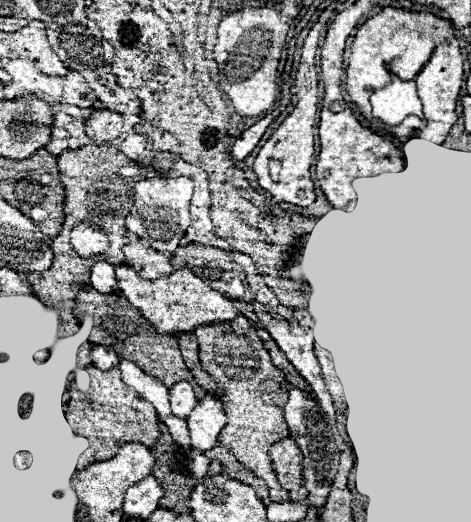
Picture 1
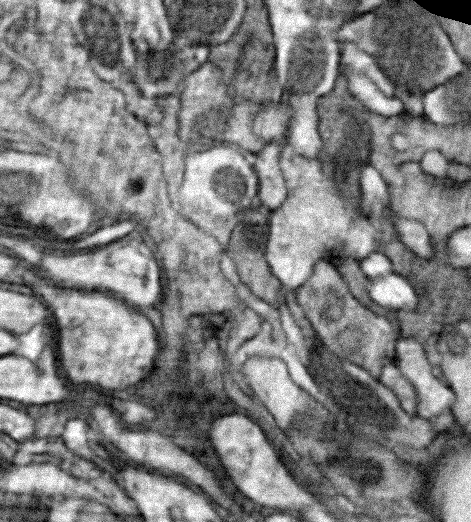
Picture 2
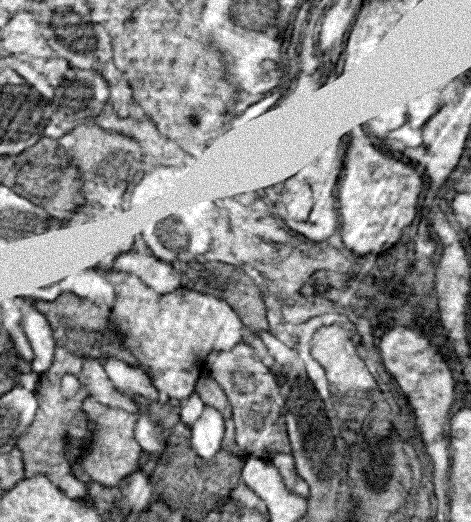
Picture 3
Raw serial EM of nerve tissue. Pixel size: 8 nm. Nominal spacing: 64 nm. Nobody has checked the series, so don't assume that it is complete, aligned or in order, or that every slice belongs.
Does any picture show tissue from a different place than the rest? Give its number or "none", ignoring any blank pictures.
none

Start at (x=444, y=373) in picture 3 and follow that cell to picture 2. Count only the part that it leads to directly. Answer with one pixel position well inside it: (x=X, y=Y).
(x=253, y=464)

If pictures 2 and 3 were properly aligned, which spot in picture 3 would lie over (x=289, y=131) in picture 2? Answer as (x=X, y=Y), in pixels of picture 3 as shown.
(x=102, y=273)

